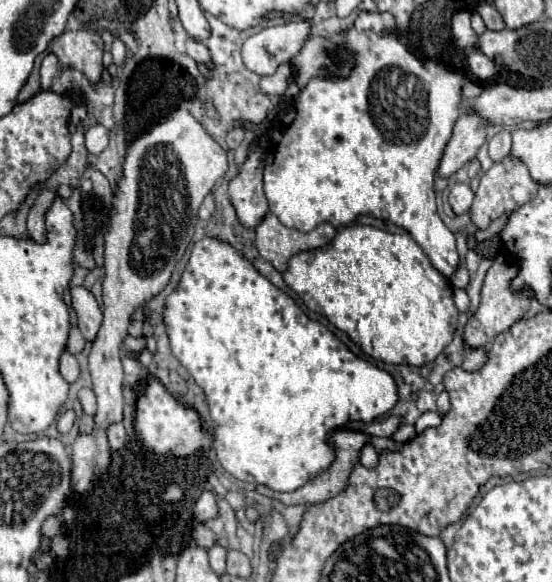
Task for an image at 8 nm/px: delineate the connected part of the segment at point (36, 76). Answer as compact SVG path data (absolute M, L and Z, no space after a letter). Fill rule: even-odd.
M39 54L34 63L33 73L31 73L31 77L29 77L29 81L27 81L27 85L21 89L21 93L19 93L19 97L17 97L17 103L25 103L27 99L31 99L33 95L37 95L39 91L41 91L41 83L40 83L40 67L46 54Z

